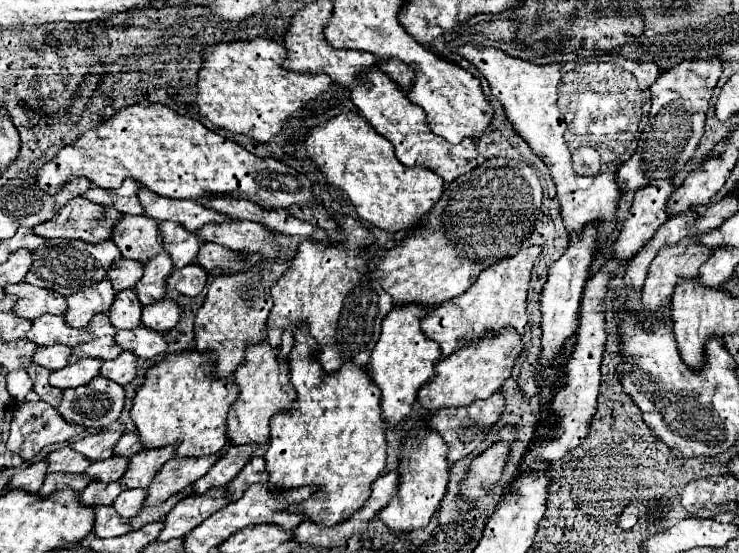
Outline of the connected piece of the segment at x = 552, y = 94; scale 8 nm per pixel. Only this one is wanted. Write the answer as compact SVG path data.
M464 44L454 52L470 60L482 72L490 84L492 94L504 106L506 118L530 144L534 154L548 166L556 184L556 196L566 230L580 234L586 224L594 224L598 230L596 254L600 254L616 226L618 200L622 196L622 190L616 182L620 160L608 160L608 164L600 164L600 172L592 172L592 176L580 176L580 172L572 172L572 148L568 148L568 140L564 140L564 116L560 116L560 80L564 80L564 72L572 72L572 68L576 68L576 62L536 66L532 62L512 58L492 46L480 48L474 44Z

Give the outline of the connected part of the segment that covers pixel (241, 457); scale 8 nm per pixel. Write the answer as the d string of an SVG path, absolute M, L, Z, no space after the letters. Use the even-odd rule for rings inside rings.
M256 444L250 446L226 446L222 458L200 478L194 482L194 492L200 494L200 492L206 492L210 488L216 488L216 486L224 486L228 482L232 482L238 472L250 462L252 454L256 450Z

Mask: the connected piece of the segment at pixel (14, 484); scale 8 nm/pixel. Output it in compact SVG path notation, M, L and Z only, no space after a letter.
M42 458L40 462L34 462L32 466L20 470L12 480L10 480L10 488L20 488L20 490L28 490L28 492L38 492L44 484L44 478L48 474L48 462L46 458Z

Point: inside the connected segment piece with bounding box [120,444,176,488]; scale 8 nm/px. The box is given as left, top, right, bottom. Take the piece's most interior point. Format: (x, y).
(143, 466)

